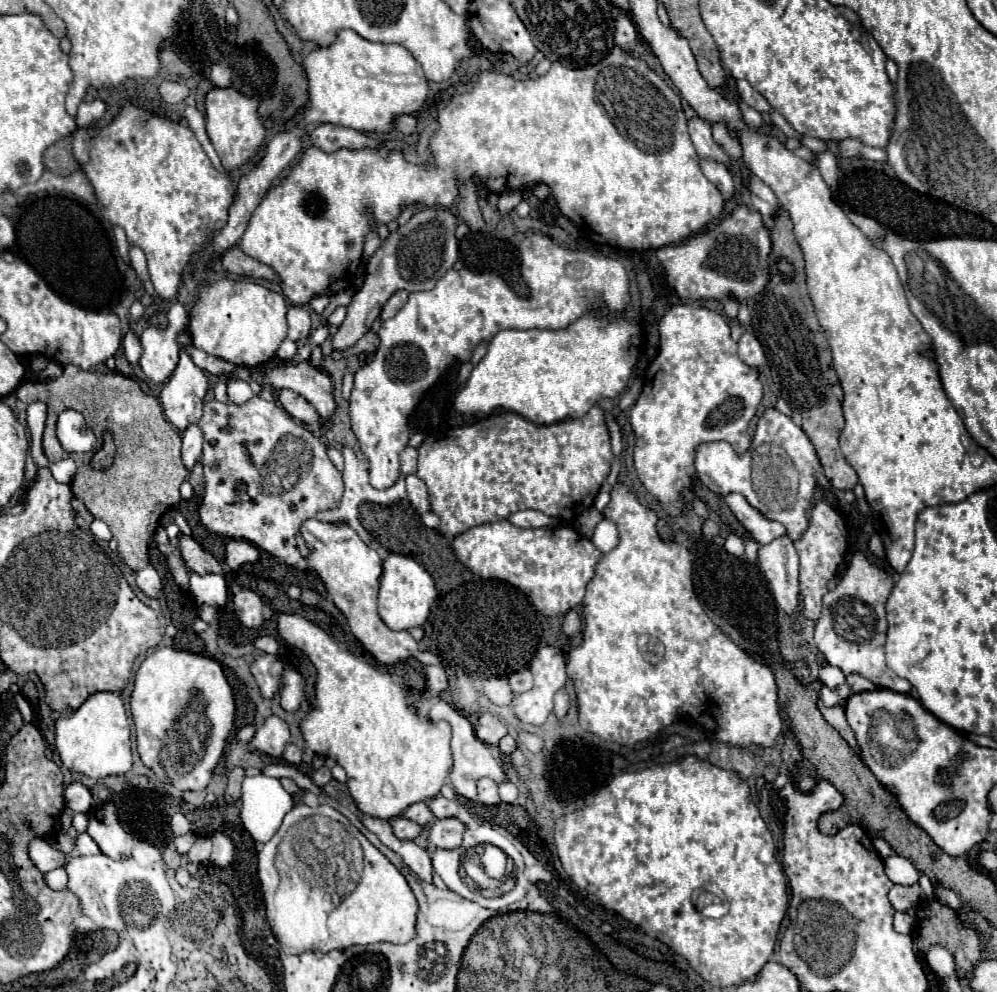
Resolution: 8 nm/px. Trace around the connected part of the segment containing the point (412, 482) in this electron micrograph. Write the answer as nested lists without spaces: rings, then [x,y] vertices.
[[[417,474],[405,476],[405,482],[407,482],[407,498],[413,504],[413,508],[417,508],[421,514],[429,512],[431,506],[429,506],[429,494],[425,482]]]

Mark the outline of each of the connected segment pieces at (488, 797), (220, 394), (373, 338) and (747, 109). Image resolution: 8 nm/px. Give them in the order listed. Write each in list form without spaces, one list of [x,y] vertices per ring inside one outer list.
[[[489,778],[479,780],[477,790],[479,790],[479,802],[483,802],[487,806],[495,806],[501,802],[499,794],[497,794],[497,784],[493,780],[489,780]]]
[[[221,374],[218,379],[218,383],[214,387],[215,399],[222,403],[228,404],[227,381],[229,380],[229,376],[227,376],[227,374]]]
[[[371,330],[371,332],[367,332],[353,348],[347,348],[347,350],[344,350],[343,352],[332,351],[329,357],[333,360],[340,360],[347,358],[352,354],[361,354],[361,352],[373,354],[373,352],[377,350],[377,346],[379,346],[379,336]]]
[[[743,100],[739,102],[739,108],[741,108],[741,114],[743,114],[743,120],[745,120],[753,130],[757,130],[757,128],[763,126],[763,118],[761,118],[761,114],[759,114],[757,110],[753,110],[751,106],[747,106]]]

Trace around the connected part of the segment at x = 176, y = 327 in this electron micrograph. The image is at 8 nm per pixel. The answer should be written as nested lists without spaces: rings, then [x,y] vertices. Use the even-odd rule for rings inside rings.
[[[177,302],[167,312],[165,328],[147,326],[145,332],[139,336],[143,346],[139,366],[143,374],[153,382],[165,382],[173,374],[179,362],[177,338],[187,328],[187,324],[189,324],[189,316],[185,308]]]

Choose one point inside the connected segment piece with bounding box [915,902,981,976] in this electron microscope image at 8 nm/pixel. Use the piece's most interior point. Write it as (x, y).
(941, 927)

